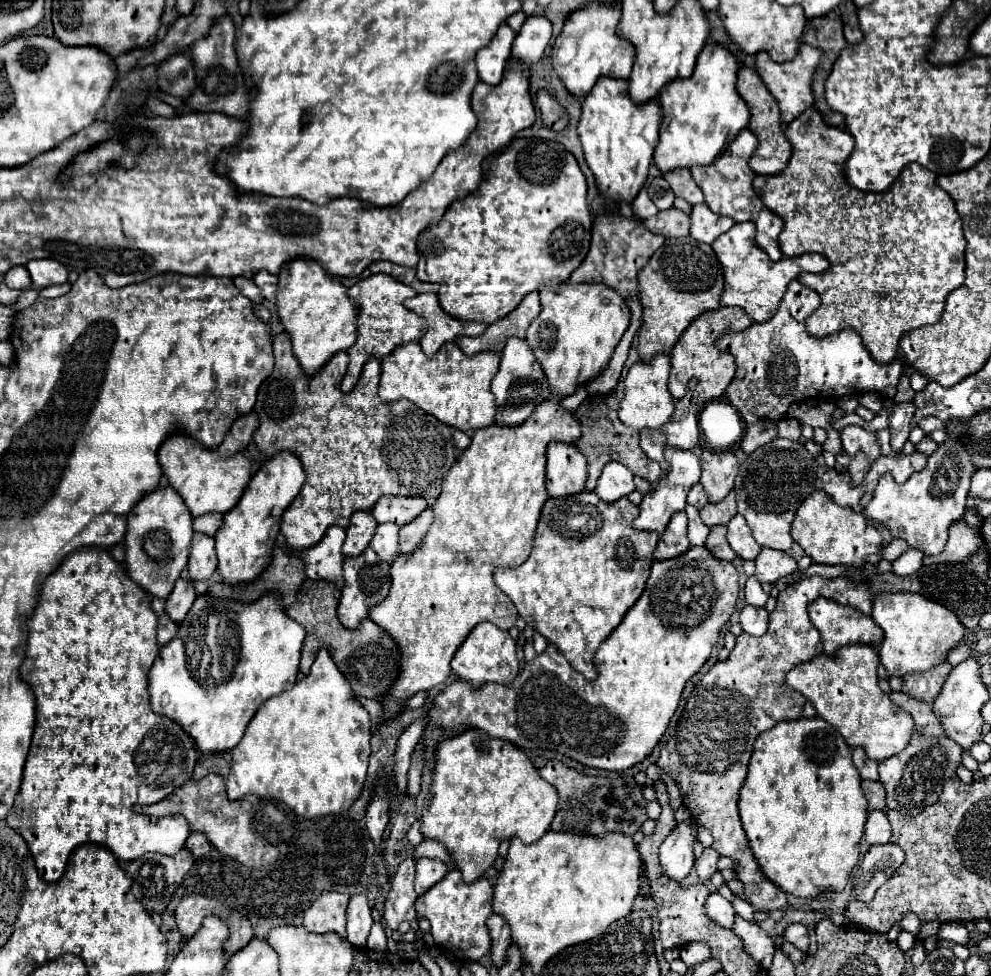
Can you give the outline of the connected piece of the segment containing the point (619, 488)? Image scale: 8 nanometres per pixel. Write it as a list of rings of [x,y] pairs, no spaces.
[[[611,461],[605,465],[605,469],[601,473],[597,487],[595,487],[595,493],[599,495],[599,499],[611,503],[619,497],[629,495],[633,489],[635,489],[633,473],[623,463]]]

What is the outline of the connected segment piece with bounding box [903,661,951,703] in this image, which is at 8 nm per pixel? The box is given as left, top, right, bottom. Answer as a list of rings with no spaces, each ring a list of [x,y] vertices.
[[[943,661],[929,671],[923,673],[909,673],[903,675],[903,693],[921,699],[925,703],[933,703],[935,697],[941,691],[941,683],[945,681],[945,675],[951,671],[949,661]]]

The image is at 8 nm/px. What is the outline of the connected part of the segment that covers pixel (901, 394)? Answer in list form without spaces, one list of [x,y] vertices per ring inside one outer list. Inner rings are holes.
[[[905,363],[905,373],[901,375],[899,379],[899,385],[897,385],[897,395],[895,395],[895,401],[911,401],[915,397],[915,391],[909,383],[909,367]]]

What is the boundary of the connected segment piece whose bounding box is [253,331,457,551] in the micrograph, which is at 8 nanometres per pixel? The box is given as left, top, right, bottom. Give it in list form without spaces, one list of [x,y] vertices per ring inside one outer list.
[[[285,331],[273,337],[273,355],[275,355],[275,367],[269,379],[265,379],[257,391],[255,413],[259,415],[259,429],[255,431],[253,441],[257,449],[263,451],[267,457],[277,451],[295,453],[301,459],[303,469],[307,473],[307,481],[299,497],[293,499],[293,503],[287,507],[281,519],[281,533],[285,535],[285,541],[291,549],[303,551],[313,547],[315,543],[321,541],[329,525],[347,527],[355,511],[371,511],[377,499],[387,493],[405,495],[405,497],[425,497],[425,499],[435,499],[441,493],[441,483],[449,467],[457,459],[453,443],[453,427],[423,413],[407,399],[399,399],[393,403],[379,403],[377,395],[377,381],[381,373],[379,359],[371,357],[365,363],[363,373],[353,391],[343,393],[339,381],[349,364],[349,357],[345,351],[335,353],[315,375],[307,377],[307,383],[305,383],[305,371],[297,361],[297,357],[293,355],[291,339]]]

